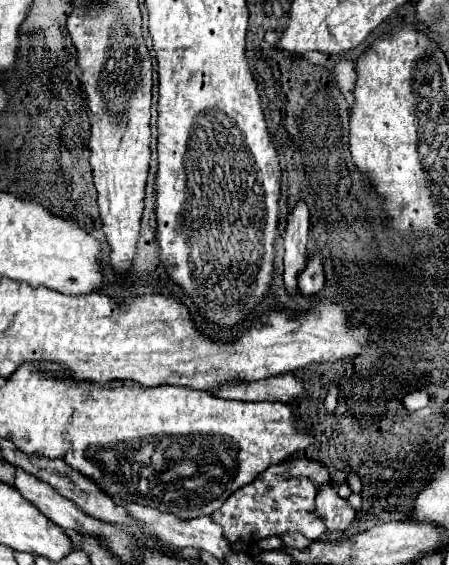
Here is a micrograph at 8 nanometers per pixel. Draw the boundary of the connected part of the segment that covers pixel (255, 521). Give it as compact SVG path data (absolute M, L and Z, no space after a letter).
M289 458L283 460L281 464L273 464L269 466L265 472L261 472L261 476L257 476L257 480L253 480L251 484L247 484L245 488L235 490L225 504L211 514L213 522L219 524L223 528L223 536L231 542L245 542L245 544L255 544L267 536L283 536L283 534L303 534L309 540L319 540L325 532L321 520L317 520L317 514L313 512L315 508L315 494L317 494L317 484L323 484L329 478L329 472L323 464L307 460L307 458Z

